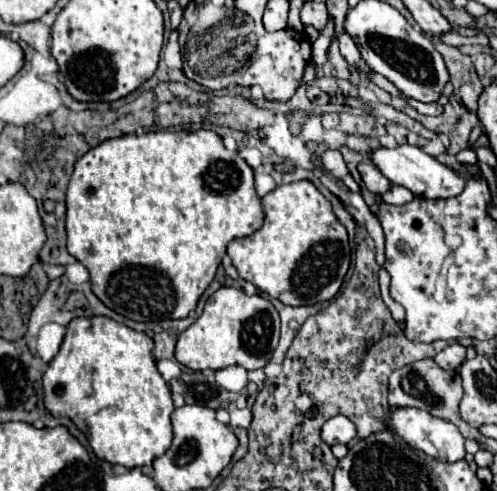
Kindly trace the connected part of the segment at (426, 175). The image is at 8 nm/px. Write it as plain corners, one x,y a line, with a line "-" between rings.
398,145
394,149
378,147
378,149
372,151
370,161
374,163
374,167
378,167
378,171
384,177
390,179
390,183
402,185
402,187
410,189
418,197
446,199
446,197
458,195
464,189
464,179
456,171
452,171
450,167
438,163
434,157
426,155
420,147
414,147
414,145

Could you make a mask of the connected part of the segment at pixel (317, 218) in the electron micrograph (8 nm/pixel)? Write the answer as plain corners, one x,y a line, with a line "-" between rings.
296,181
288,185
280,185
262,197
264,209
264,225
246,239
234,239
228,245
228,255
238,275
250,283
254,283
262,293
282,301
284,305
316,305
322,301
330,301
342,287
344,275
350,267
350,245
348,233
344,225
336,219
330,201
310,183

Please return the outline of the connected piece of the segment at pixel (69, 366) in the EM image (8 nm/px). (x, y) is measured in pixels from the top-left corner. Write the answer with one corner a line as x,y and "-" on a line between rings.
76,317
66,327
60,353
44,371
44,407
54,417
68,417
80,431
86,433
94,455
112,465
128,469
150,467
156,457
166,453
172,443
170,415
174,403
168,383
156,369
152,357
154,343
148,335
138,333
108,317

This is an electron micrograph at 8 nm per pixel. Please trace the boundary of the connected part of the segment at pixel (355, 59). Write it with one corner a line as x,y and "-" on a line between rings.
342,31
342,33
338,35
338,43
340,43
340,53
344,55
344,59
346,59
350,65
354,65
354,67
358,67
358,69
362,69
362,71
370,71
370,69
366,67
366,63
360,59
360,53
358,53
358,47
356,47
354,39
352,39
346,31

